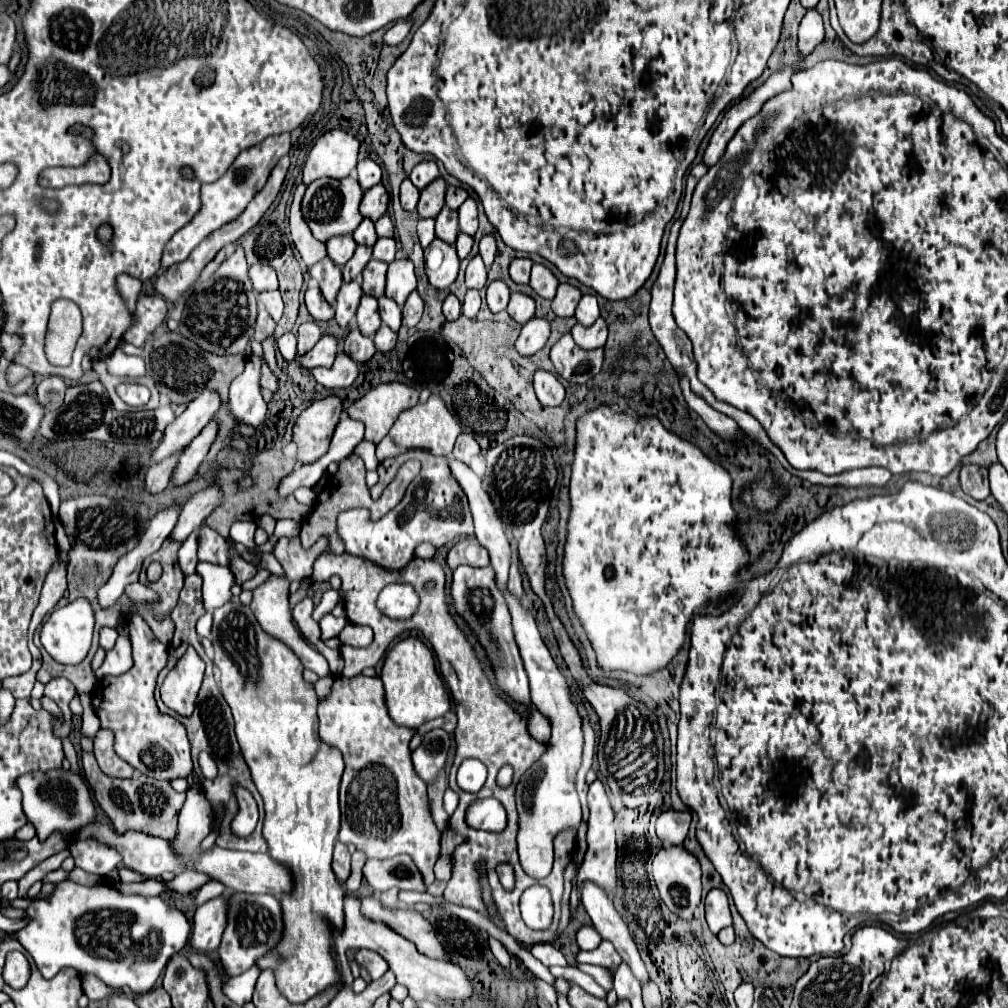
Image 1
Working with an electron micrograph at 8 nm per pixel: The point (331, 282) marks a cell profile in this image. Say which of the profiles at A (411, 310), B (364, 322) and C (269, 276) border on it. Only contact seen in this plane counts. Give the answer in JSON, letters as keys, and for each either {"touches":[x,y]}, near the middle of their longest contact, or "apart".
{"A":"apart","B":"apart","C":"apart"}

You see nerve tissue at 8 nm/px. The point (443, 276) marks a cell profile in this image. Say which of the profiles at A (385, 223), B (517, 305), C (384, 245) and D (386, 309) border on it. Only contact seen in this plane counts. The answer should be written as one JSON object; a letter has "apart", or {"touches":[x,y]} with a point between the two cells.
{"A":"apart","B":"apart","C":"apart","D":"apart"}

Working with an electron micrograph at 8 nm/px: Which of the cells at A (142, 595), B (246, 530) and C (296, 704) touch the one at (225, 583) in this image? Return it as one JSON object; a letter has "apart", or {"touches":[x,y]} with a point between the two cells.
{"A":"apart","B":"apart","C":{"touches":[223,604]}}

